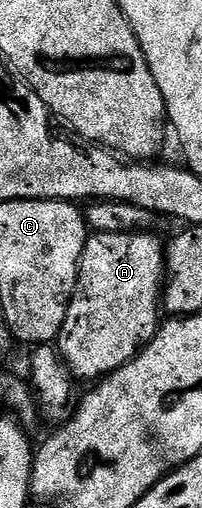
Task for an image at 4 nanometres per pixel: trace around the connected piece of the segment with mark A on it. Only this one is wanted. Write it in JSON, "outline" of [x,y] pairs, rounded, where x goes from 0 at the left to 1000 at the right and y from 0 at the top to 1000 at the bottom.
{"outline":[[[752,455],[713,457],[594,457],[589,461],[510,461],[505,457],[460,457],[441,472],[421,478],[421,490],[391,516],[381,533],[381,561],[361,573],[361,585],[332,610],[332,626],[312,626],[312,650],[292,650],[272,671],[272,683],[302,695],[302,707],[322,711],[347,742],[386,750],[441,748],[436,752],[480,752],[540,738],[540,734],[589,728],[619,717],[644,717],[703,689],[752,673],[762,657],[807,636],[807,553],[817,549],[817,498],[822,482],[797,480],[797,472]]]}

